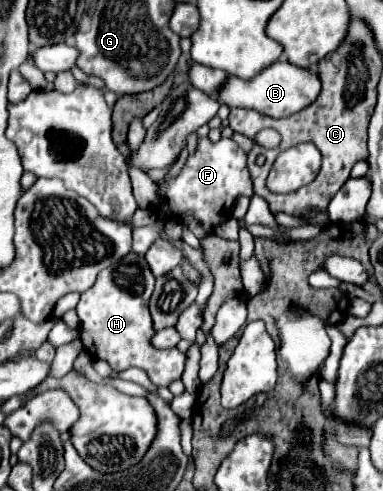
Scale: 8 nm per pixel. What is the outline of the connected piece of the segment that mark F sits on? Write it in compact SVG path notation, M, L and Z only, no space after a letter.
M209 138L199 140L197 152L187 158L181 174L171 182L159 182L161 212L173 214L175 210L189 210L205 226L207 232L213 232L219 224L231 218L233 202L237 196L251 196L253 182L247 170L247 154L229 138L211 142Z

